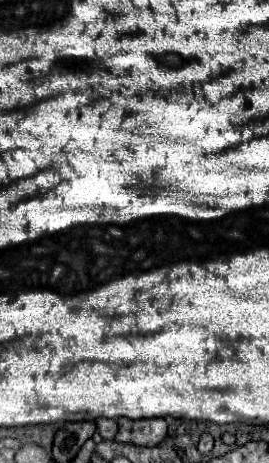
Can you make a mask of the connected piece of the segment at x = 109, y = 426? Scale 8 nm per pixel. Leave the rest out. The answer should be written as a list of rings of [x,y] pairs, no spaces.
[[[98,419],[96,425],[98,425],[98,433],[102,435],[102,439],[108,439],[108,441],[114,439],[114,435],[118,431],[116,421],[112,421],[112,419]]]

